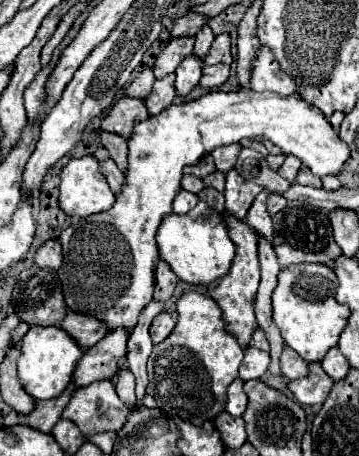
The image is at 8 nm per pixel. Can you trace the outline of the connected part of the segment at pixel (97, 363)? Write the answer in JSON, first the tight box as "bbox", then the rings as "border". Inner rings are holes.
{"bbox":[73,328,127,386],"border":[[[115,328],[99,344],[87,348],[73,374],[75,384],[89,386],[91,382],[113,378],[119,370],[119,360],[127,356],[127,338],[125,328]]]}

